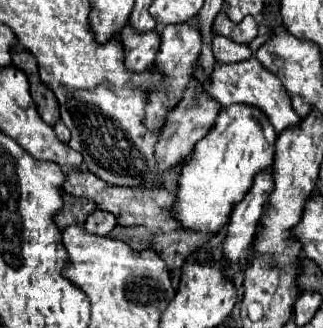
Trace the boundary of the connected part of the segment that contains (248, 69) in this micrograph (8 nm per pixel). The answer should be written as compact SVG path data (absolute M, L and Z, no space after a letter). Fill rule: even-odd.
M255 57L247 59L247 61L239 61L239 63L215 63L211 75L203 73L205 69L195 65L193 69L193 77L201 83L201 87L215 97L221 107L227 107L231 103L249 103L255 105L259 109L263 109L263 113L267 113L269 121L273 123L275 131L281 133L283 129L287 129L289 125L297 125L299 123L299 115L295 113L295 109L291 107L291 97L285 93L281 81L269 73L267 69L263 69L263 65L259 65L259 61Z

